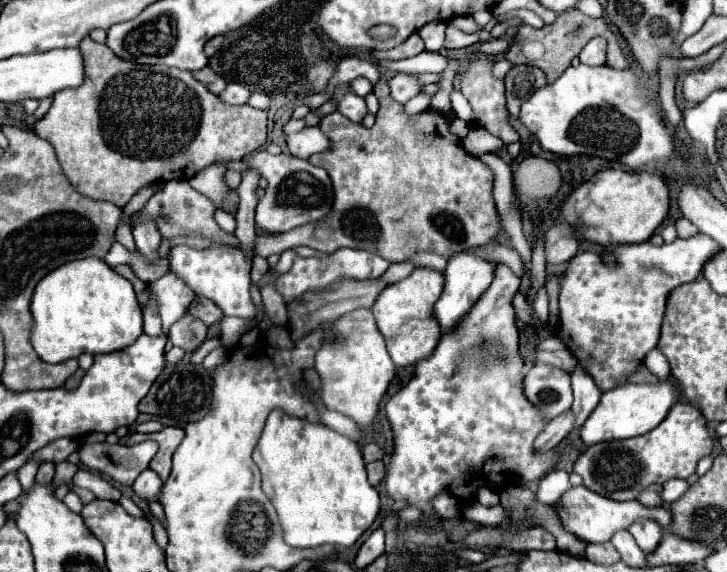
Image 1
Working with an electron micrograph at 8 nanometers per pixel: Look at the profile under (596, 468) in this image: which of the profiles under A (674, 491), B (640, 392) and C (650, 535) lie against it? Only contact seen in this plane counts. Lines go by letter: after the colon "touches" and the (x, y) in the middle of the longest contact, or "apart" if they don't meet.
A: touches (673, 478)
B: touches (637, 435)
C: apart

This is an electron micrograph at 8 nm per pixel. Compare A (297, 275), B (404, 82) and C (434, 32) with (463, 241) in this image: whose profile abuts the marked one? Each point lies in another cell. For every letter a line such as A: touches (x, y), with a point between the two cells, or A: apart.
A: touches (362, 249)
B: touches (392, 96)
C: apart

